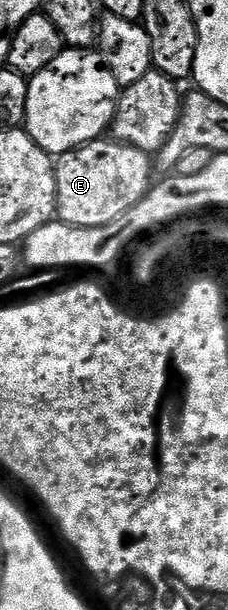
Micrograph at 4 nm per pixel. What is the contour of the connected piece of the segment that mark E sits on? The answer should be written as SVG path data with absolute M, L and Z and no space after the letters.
M100 137L58 156L55 163L58 222L74 227L100 227L129 213L153 186L151 159L148 152L120 143L114 137Z

